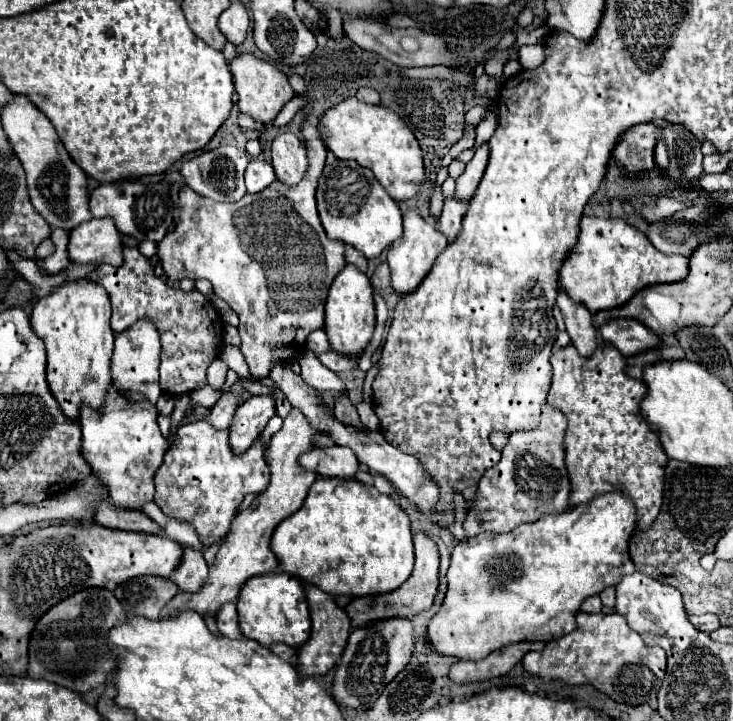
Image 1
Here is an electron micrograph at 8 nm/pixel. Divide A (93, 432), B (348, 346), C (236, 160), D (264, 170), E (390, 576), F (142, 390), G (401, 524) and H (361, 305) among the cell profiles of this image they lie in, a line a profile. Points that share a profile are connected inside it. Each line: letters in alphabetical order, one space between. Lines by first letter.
A
B H
C
D
E G
F

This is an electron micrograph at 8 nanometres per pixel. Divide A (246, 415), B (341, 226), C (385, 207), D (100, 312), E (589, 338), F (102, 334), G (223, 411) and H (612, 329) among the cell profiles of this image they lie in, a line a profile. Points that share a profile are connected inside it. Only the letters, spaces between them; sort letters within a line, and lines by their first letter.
A
B C
D F
E
G
H

